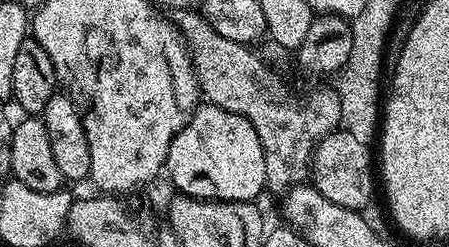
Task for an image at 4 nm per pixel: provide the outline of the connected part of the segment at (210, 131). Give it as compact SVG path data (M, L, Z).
M208 102L194 108L193 115L186 119L184 126L175 134L169 147L167 176L173 179L178 193L183 196L194 196L200 200L236 200L253 202L257 195L266 191L265 159L263 146L259 142L259 134L253 123L239 114L233 114Z

